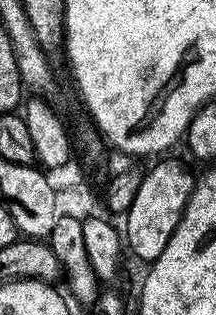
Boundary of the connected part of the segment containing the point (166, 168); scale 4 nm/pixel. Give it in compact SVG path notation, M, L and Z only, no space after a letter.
M167 157L158 160L154 167L148 169L142 175L140 188L136 188L136 200L132 200L129 210L124 215L124 242L143 264L149 264L157 260L160 252L168 248L168 240L176 232L176 226L186 211L190 197L196 185L195 175L190 175L190 170L182 162Z

